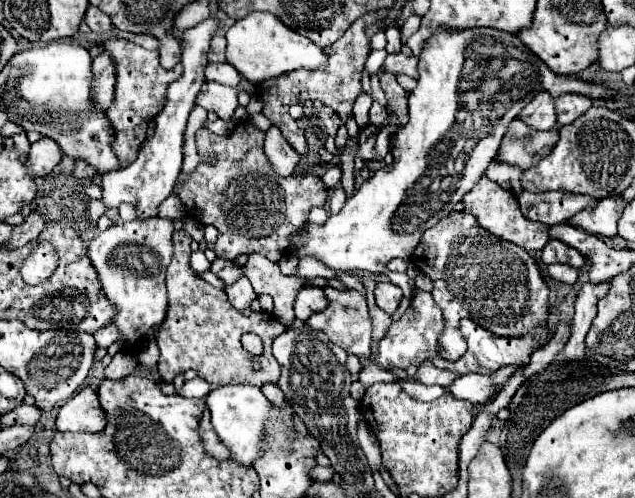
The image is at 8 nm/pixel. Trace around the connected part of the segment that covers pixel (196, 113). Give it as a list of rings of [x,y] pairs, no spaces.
[[[195,105],[193,111],[191,111],[191,115],[189,115],[189,121],[187,121],[187,131],[185,131],[185,141],[187,143],[193,143],[195,131],[201,129],[205,125],[205,121],[207,121],[207,111],[203,107]]]

